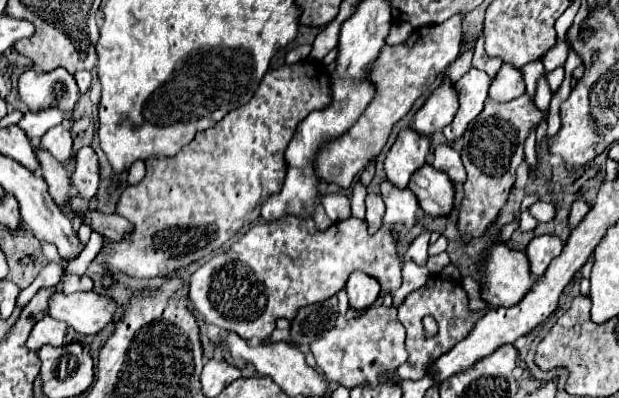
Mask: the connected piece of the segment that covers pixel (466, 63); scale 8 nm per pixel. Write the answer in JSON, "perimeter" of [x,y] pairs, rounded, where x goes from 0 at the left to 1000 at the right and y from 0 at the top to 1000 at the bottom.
{"perimeter":[[[763,131],[748,133],[737,148],[719,181],[716,198],[725,196],[730,206],[740,204],[759,171],[763,171]]]}

